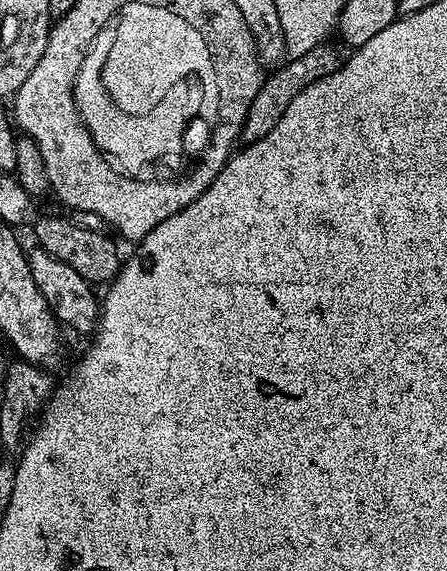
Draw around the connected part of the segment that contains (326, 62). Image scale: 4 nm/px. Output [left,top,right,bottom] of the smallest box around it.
[239,40,349,144]

